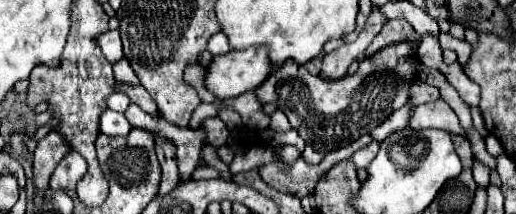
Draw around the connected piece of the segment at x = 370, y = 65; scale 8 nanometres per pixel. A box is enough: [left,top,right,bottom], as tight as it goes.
[255,42,495,168]

